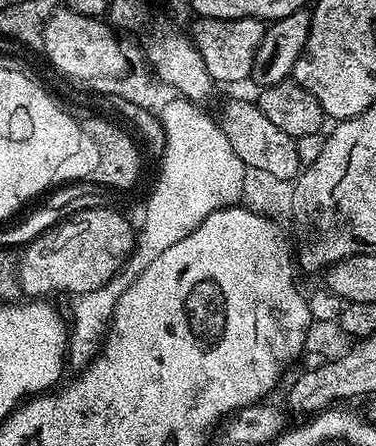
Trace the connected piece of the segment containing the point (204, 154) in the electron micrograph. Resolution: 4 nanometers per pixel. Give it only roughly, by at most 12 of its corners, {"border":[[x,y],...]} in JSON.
{"border":[[172,95],[136,248],[73,300],[69,370],[96,358],[122,291],[243,195],[246,166],[215,116]]}

